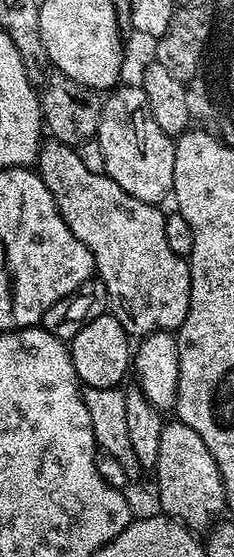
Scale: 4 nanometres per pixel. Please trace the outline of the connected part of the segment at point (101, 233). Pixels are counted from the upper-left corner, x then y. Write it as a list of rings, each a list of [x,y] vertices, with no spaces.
[[[49,138],[41,142],[35,166],[46,189],[50,189],[58,205],[58,213],[66,221],[70,233],[74,233],[74,237],[78,237],[78,241],[82,241],[82,245],[90,249],[96,262],[95,272],[106,285],[109,310],[123,325],[128,335],[143,337],[152,331],[177,330],[184,323],[189,311],[192,278],[185,256],[174,253],[174,249],[170,249],[170,244],[166,241],[165,212],[160,212],[159,206],[138,201],[138,197],[130,197],[130,193],[126,193],[126,189],[118,186],[107,173],[90,173],[90,169],[82,165],[79,150],[68,147],[56,139]]]

